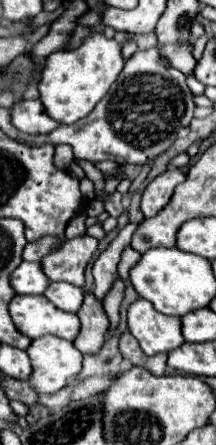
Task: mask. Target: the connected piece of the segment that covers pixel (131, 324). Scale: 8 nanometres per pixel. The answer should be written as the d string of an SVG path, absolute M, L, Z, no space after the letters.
M138 298L128 306L128 332L138 340L140 348L148 356L170 352L184 344L180 318L156 312L144 298Z

